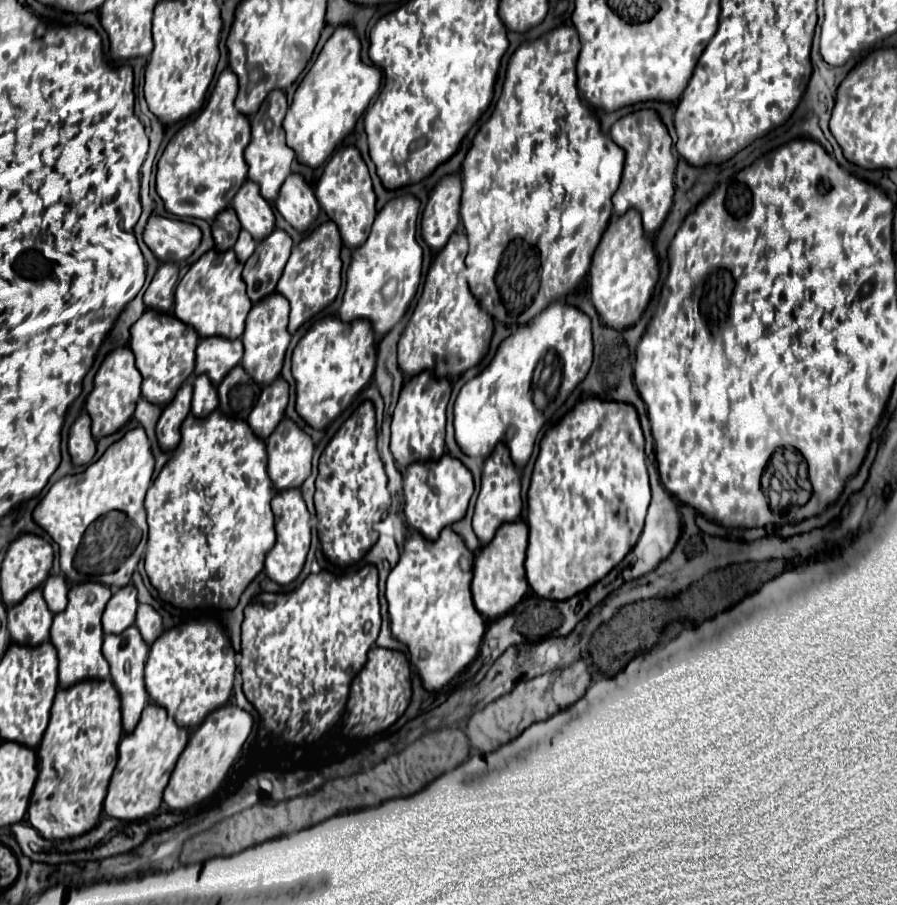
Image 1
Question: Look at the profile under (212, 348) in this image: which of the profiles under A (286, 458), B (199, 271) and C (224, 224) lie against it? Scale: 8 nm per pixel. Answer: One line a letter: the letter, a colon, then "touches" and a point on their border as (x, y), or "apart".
A: apart
B: touches (220, 336)
C: apart

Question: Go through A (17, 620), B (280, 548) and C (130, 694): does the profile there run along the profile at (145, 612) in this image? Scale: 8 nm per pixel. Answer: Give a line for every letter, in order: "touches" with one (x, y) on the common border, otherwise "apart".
A: apart
B: apart
C: touches (141, 634)

